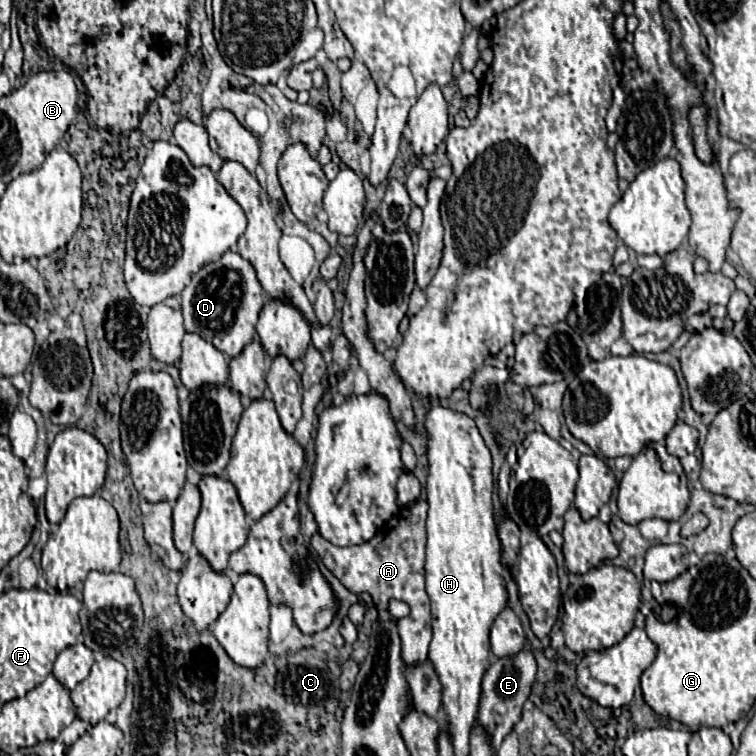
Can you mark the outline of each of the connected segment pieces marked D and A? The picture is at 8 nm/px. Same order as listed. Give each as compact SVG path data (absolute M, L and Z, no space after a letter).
M231 250L219 262L203 266L191 278L191 284L181 292L185 332L201 336L229 358L239 356L241 350L249 342L253 342L257 316L263 304L265 304L265 294L255 276L253 266Z
M417 500L403 506L375 536L359 546L333 546L321 534L313 534L313 548L323 564L351 592L369 592L377 610L389 610L389 600L403 600L411 608L411 620L421 622L421 648L403 648L405 664L417 664L427 658L431 642L431 606L425 592L425 512L427 502Z

